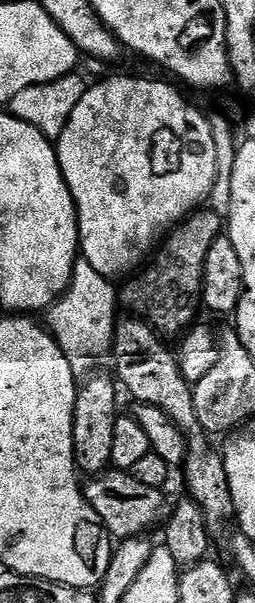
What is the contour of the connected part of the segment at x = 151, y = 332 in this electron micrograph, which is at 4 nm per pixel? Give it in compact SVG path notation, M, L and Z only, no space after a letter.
M136 315L118 320L117 329L113 333L113 347L111 358L117 368L116 380L120 388L137 396L138 402L159 407L169 418L176 422L178 427L190 437L187 447L187 456L183 466L185 472L185 485L188 496L203 507L203 511L210 518L234 516L233 496L227 479L227 467L224 456L217 453L204 441L203 430L195 415L195 399L193 398L193 385L183 375L181 365L177 362L174 350L168 349L161 341L156 329L147 321L142 321Z

